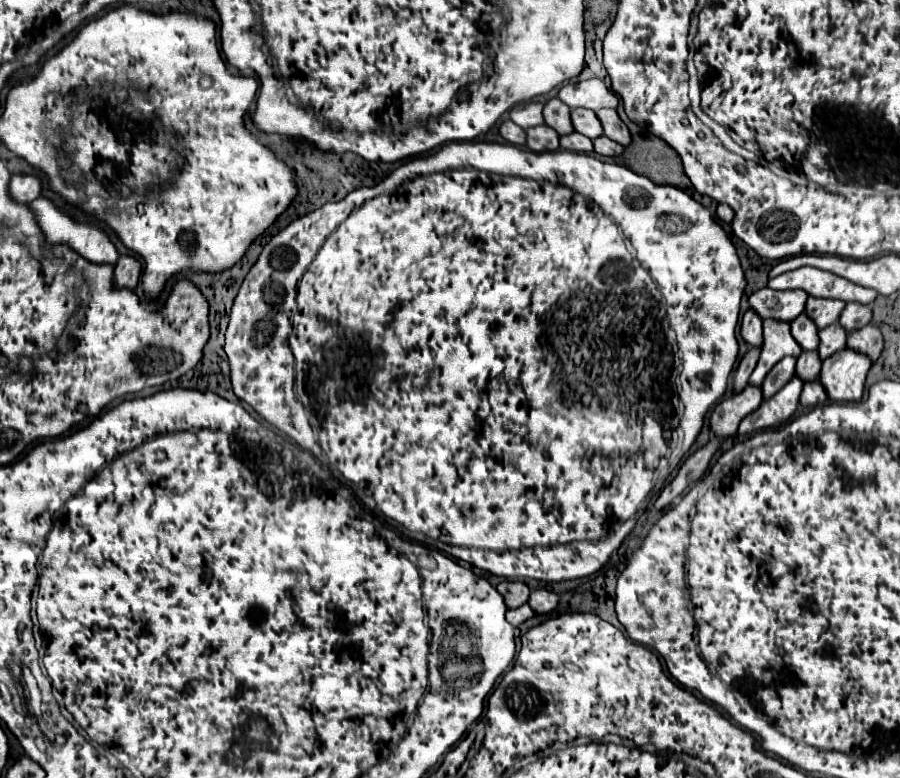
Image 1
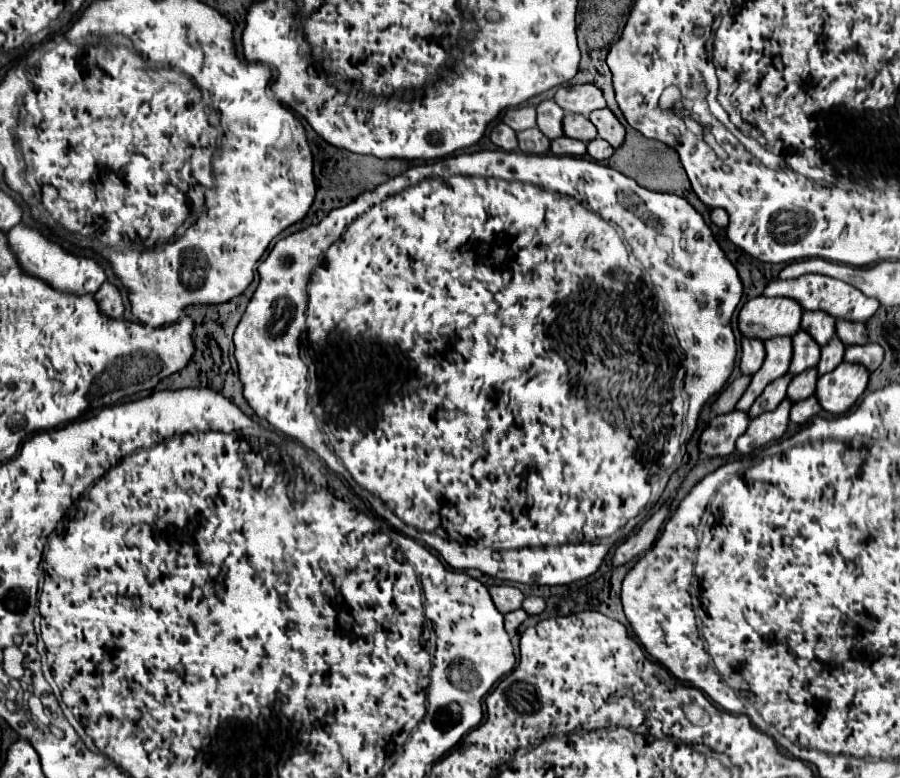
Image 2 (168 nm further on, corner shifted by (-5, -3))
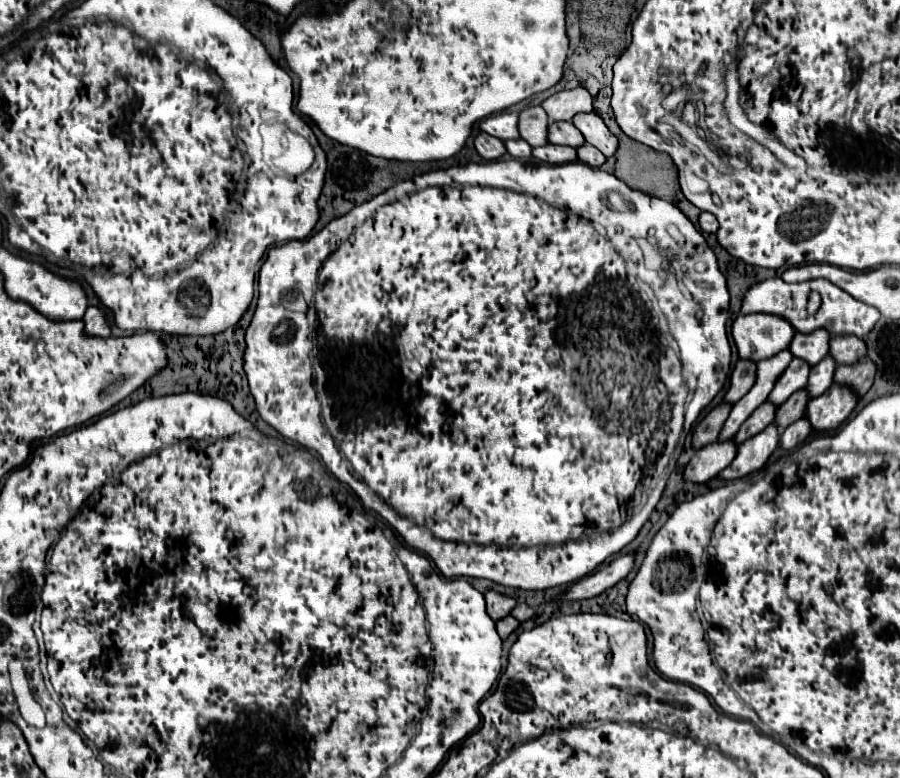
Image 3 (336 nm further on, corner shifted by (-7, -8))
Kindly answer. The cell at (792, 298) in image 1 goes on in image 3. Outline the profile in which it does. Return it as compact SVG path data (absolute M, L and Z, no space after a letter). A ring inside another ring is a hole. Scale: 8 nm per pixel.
M739 315L731 333L739 357L761 361L787 349L795 329L779 315Z

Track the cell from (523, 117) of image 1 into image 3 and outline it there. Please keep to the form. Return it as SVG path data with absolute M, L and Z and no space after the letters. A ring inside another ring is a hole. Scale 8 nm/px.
M499 113L493 117L487 117L481 121L481 131L499 137L503 141L507 139L519 139L519 115L517 113Z

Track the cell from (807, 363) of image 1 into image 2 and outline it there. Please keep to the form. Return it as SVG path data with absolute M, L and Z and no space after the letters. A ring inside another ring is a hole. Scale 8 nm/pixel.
M815 368L795 376L787 388L787 398L791 402L799 402L799 400L813 396L815 394L815 382L817 382L817 370Z

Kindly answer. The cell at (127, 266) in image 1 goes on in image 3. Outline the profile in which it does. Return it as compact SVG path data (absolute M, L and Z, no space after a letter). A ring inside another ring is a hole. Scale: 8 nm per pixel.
M91 305L87 309L83 321L85 321L87 335L97 335L97 337L109 337L111 335L111 323L109 323L105 307Z

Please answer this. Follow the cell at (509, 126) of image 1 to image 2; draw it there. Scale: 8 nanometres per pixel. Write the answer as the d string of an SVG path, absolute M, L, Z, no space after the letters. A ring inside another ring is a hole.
M499 122L499 124L491 130L489 140L491 140L497 148L501 148L501 150L517 150L515 132L513 132L509 126L505 126L503 122Z

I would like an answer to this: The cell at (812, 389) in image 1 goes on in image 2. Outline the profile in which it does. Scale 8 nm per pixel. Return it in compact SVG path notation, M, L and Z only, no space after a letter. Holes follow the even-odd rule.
M815 396L807 398L805 402L795 402L791 406L791 422L799 424L799 426L811 422L819 414L821 414L821 406L819 406L819 402L817 402Z

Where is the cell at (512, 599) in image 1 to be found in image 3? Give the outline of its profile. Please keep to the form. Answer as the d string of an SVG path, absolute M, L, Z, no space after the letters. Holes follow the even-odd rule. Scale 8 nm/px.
M487 591L485 601L487 601L487 613L493 621L507 617L513 611L513 607L517 605L517 601L513 597L507 597L507 595L501 595L495 591Z

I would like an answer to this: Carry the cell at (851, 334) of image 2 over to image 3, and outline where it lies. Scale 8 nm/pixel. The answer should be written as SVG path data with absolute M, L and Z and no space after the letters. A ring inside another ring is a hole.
M843 335L843 339L831 339L829 353L839 365L851 365L867 355L867 345L863 339L855 339L855 335Z

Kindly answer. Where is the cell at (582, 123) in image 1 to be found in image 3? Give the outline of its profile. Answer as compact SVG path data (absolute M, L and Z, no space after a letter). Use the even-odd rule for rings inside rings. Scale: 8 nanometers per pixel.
M553 121L549 125L549 143L581 147L585 139L583 139L583 133L571 121Z

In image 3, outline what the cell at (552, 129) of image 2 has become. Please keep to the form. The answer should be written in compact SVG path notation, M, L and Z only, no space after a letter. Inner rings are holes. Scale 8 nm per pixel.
M527 107L519 115L519 133L531 147L545 145L549 141L547 123L549 121L543 107Z

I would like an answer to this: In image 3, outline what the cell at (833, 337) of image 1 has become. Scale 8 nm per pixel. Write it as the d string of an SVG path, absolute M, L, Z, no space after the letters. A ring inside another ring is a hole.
M827 355L815 367L811 367L811 375L809 375L809 383L807 383L807 391L811 397L817 397L831 387L835 367L837 367L837 363L835 363L835 359L831 359L831 355Z

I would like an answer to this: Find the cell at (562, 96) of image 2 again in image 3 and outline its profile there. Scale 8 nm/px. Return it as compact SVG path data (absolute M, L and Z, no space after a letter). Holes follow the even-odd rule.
M577 87L571 91L561 91L551 95L541 103L551 121L571 121L577 113L593 111L593 97L587 89Z

